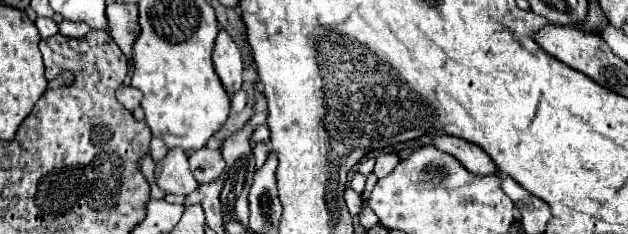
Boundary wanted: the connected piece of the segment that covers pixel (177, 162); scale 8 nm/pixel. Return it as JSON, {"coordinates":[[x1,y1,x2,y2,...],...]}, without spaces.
{"coordinates":[[170,149,170,153,156,165,156,183,160,189,172,195,190,195,196,191,198,183,182,149]]}

